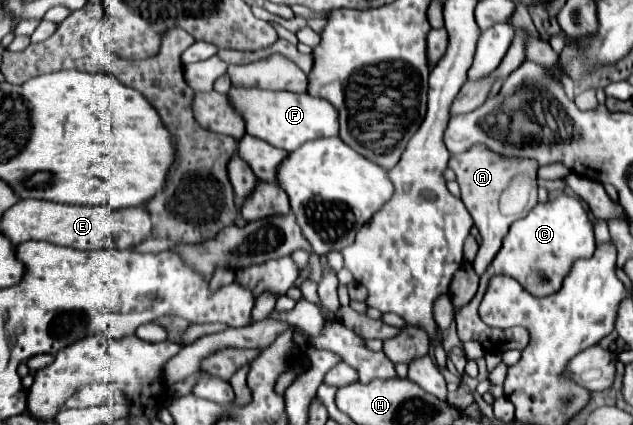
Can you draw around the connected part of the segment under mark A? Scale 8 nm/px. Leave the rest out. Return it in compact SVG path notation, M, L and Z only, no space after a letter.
M477 144L461 154L451 154L449 168L457 176L457 184L461 188L461 200L463 200L467 212L471 214L475 226L479 228L479 234L481 234L481 246L479 246L477 258L473 262L473 268L477 274L483 274L485 268L491 264L491 260L495 258L495 254L499 252L501 240L507 234L509 226L519 218L515 214L501 214L501 208L499 208L501 192L507 188L507 184L511 184L511 180L515 176L527 176L527 180L531 184L535 184L533 194L529 196L529 200L533 200L533 206L535 206L537 204L537 168L539 166L535 160L519 158L519 156L505 156L499 152L491 152L483 144Z

